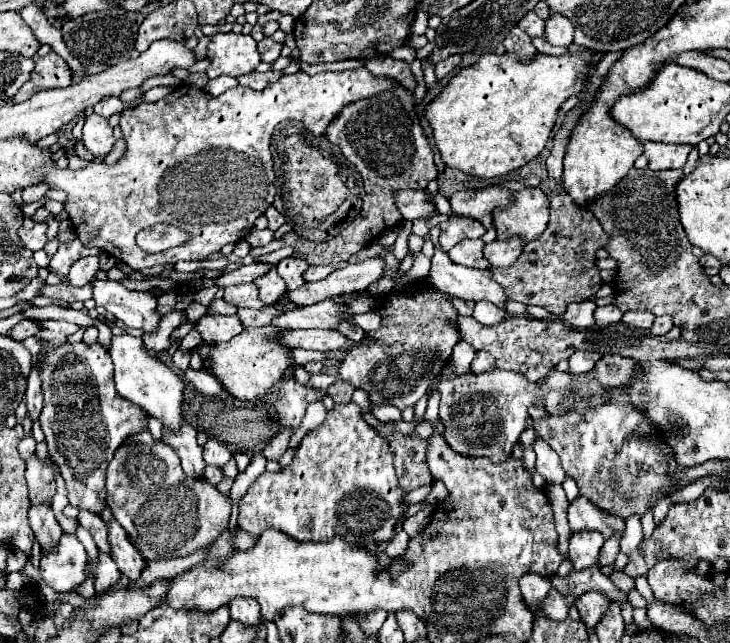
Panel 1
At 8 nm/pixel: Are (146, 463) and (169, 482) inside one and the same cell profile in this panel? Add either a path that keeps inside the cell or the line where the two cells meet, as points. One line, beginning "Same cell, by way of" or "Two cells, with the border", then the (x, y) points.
Same cell, by way of (154, 477)

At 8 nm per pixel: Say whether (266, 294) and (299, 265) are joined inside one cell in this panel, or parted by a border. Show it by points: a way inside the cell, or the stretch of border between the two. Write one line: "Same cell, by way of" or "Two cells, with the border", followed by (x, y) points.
Two cells, with the border (276, 269), (279, 273), (279, 276), (281, 276), (281, 278), (283, 278), (283, 280), (285, 280), (286, 282), (286, 293)

